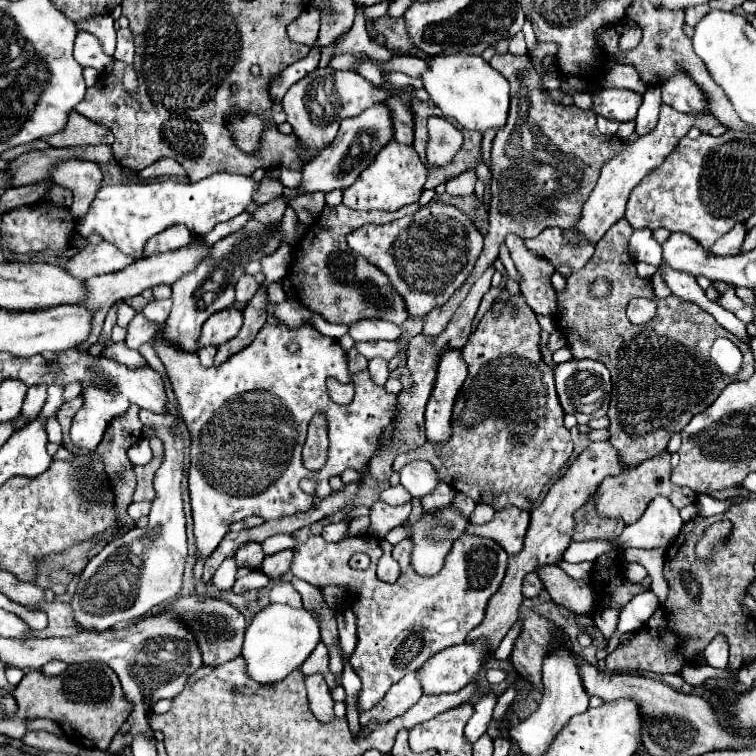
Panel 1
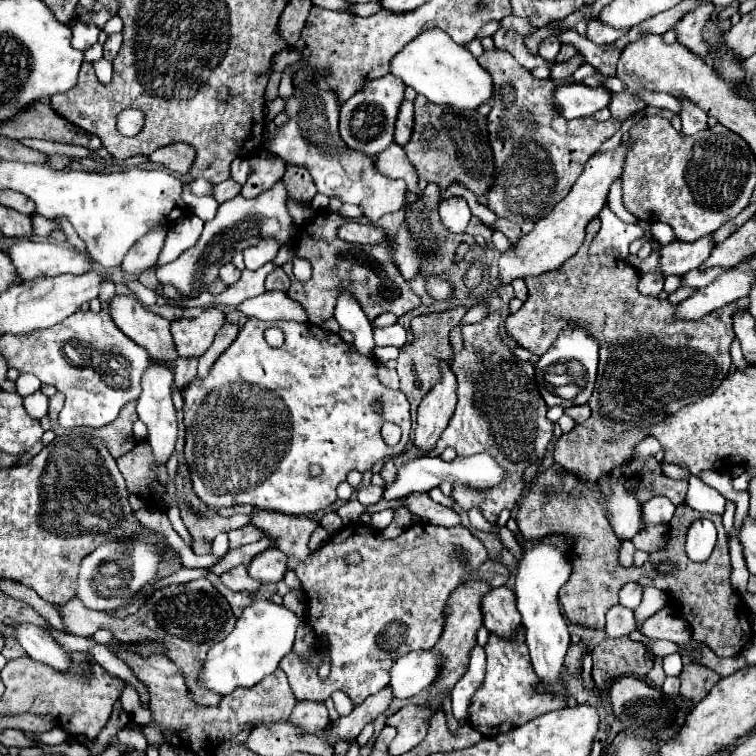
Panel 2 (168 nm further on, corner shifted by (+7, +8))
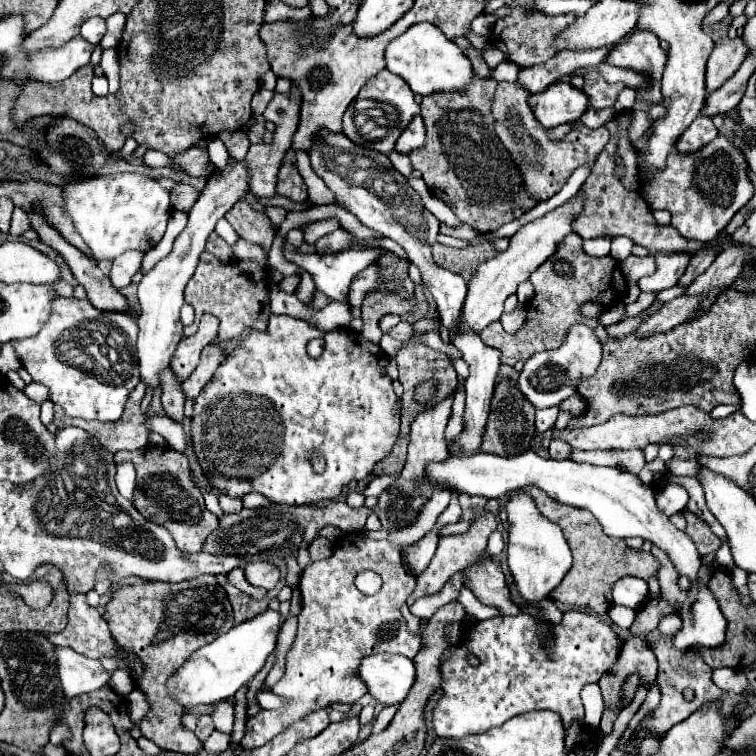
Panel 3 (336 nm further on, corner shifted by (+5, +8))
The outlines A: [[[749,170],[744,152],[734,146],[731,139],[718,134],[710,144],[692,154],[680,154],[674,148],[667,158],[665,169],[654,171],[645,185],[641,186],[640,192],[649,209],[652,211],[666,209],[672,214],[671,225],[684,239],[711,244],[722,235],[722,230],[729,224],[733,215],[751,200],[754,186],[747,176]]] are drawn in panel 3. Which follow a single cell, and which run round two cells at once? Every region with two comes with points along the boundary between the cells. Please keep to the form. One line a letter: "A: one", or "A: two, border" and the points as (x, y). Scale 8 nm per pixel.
A: one

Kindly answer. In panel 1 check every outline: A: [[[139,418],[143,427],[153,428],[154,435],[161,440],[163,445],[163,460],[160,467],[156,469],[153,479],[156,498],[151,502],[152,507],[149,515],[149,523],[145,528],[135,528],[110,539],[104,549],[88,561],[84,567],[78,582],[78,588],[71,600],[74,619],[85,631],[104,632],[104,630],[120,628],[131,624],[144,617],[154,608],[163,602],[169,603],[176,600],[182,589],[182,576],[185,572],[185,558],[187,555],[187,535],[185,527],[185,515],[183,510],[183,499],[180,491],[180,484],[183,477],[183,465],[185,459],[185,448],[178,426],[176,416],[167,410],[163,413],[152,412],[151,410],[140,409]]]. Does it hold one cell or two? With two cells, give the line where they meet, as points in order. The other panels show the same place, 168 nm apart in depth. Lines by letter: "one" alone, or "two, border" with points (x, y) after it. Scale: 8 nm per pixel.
A: one

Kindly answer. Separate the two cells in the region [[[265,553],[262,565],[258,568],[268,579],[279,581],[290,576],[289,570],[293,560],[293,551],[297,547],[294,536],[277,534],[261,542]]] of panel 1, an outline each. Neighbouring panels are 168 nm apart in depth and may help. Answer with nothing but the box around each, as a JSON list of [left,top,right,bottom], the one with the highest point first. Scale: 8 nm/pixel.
[[261,534,297,555],[258,550,293,581]]

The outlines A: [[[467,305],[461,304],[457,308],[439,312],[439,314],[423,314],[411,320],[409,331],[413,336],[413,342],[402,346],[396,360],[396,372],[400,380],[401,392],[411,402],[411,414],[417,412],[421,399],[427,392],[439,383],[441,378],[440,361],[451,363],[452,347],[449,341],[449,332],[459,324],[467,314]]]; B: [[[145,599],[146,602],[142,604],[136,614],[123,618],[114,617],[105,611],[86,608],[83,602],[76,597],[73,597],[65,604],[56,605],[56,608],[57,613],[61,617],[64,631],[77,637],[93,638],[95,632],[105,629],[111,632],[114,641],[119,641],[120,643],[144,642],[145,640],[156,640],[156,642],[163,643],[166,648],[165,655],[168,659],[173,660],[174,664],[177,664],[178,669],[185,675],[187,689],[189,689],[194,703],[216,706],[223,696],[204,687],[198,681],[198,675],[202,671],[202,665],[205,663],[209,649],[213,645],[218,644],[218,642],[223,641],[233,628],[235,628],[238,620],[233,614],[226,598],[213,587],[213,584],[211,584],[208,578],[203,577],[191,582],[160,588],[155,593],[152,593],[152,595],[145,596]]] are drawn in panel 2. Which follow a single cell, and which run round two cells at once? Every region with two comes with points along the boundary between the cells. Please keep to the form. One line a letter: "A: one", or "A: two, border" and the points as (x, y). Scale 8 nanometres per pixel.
A: one
B: one

